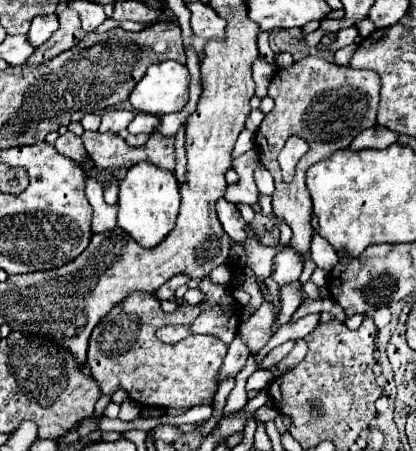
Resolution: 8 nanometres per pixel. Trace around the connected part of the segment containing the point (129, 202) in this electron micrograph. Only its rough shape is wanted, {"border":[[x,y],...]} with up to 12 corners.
{"border":[[140,162],[120,180],[118,226],[154,248],[174,228],[172,172]]}

